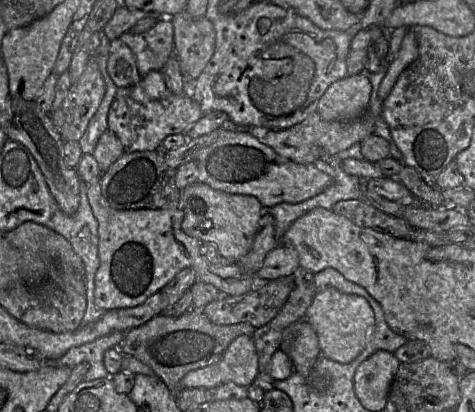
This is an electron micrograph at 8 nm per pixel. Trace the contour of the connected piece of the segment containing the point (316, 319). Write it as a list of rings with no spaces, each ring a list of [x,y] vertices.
[[[317,289],[313,292],[304,319],[313,328],[320,356],[336,362],[348,362],[359,351],[372,324],[369,306],[355,295],[343,294],[335,289]]]

